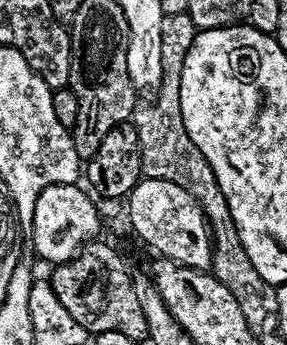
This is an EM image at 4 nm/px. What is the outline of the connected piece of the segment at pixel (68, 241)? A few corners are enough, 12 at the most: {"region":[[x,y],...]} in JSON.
{"region":[[77,183],[39,193],[35,252],[57,266],[99,237],[100,214]]}

